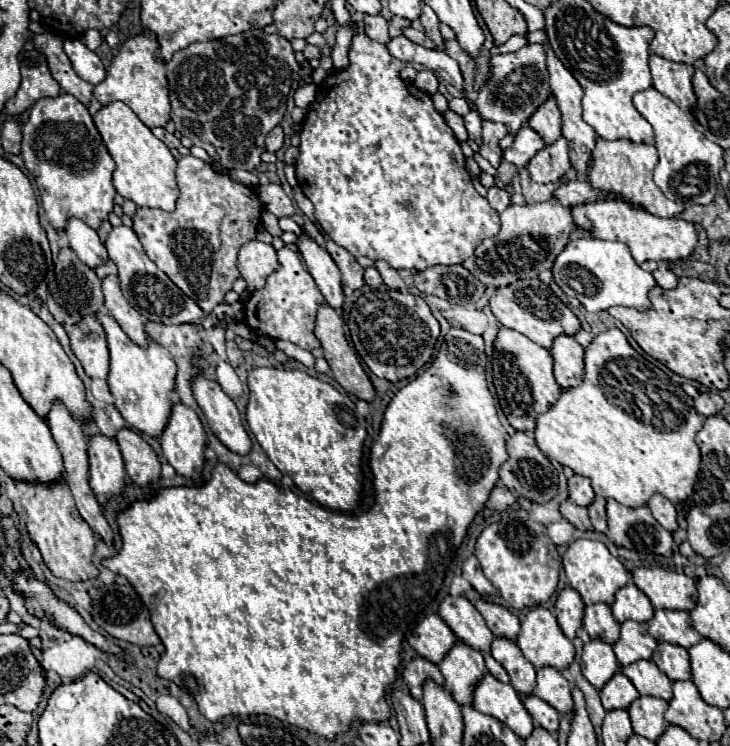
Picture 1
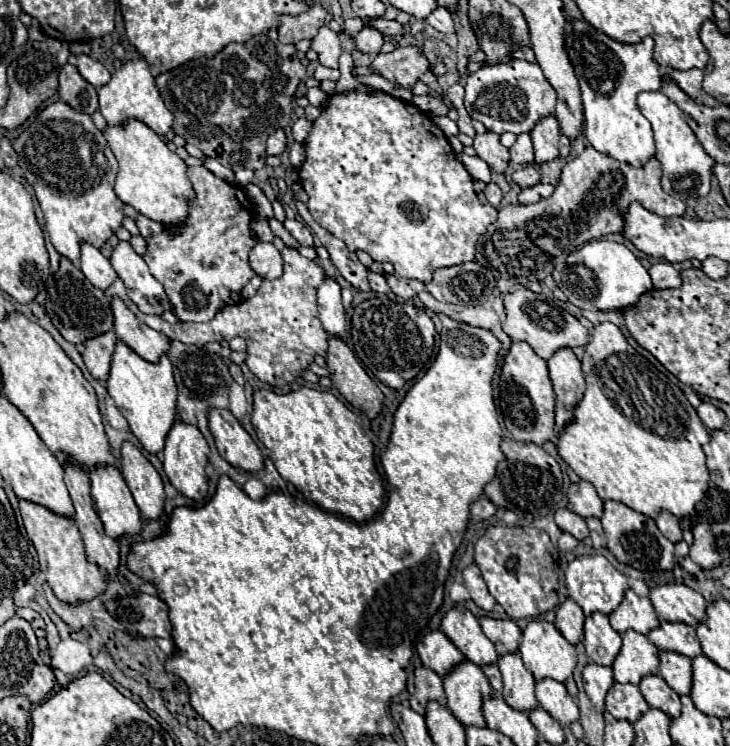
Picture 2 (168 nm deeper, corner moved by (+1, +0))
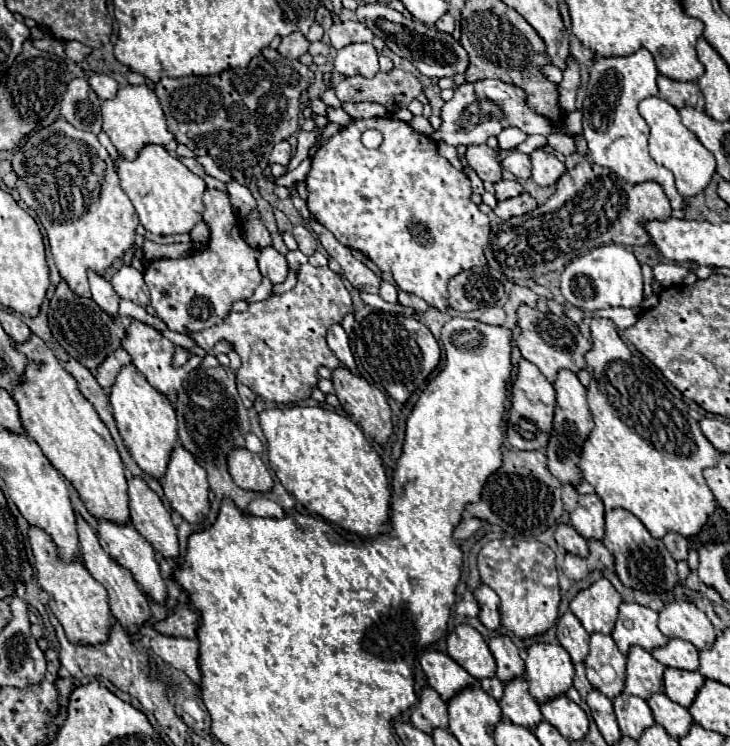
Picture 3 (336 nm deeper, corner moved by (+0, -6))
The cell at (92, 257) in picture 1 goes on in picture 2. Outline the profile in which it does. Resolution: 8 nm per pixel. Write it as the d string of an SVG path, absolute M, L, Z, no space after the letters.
M82 243L82 263L80 263L80 269L86 275L86 279L94 287L98 287L102 291L106 291L114 283L114 279L116 279L116 271L112 269L110 261L96 247L92 247L88 243Z

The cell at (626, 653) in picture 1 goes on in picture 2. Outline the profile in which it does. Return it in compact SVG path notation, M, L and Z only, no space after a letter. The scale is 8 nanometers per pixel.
M628 629L622 633L622 649L612 665L618 683L638 685L642 677L658 673L658 649L646 635Z

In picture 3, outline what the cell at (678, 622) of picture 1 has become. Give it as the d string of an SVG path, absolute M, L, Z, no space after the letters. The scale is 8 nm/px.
M673 637L673 639L669 639L667 645L653 649L651 655L665 667L687 669L687 671L699 669L699 651L693 643L689 643L685 639Z

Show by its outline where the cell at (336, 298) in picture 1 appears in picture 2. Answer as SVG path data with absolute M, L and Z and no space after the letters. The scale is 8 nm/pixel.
M324 279L318 287L318 311L322 327L328 335L344 339L346 335L346 317L340 299L340 285L334 279Z

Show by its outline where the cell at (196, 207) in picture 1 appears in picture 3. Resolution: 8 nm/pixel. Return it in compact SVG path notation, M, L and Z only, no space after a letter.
M207 189L203 195L205 213L203 221L211 227L211 239L205 247L181 259L155 259L145 271L145 283L151 291L151 305L157 317L177 333L201 331L219 325L229 313L231 305L249 299L261 283L257 267L259 249L247 245L241 233L241 219L233 211L225 191Z

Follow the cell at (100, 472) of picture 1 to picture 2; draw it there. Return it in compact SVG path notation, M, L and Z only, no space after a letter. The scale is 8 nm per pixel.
M100 465L90 471L92 479L92 499L94 509L104 525L104 531L112 539L120 539L124 535L140 535L142 531L142 515L132 499L132 493L116 467Z

